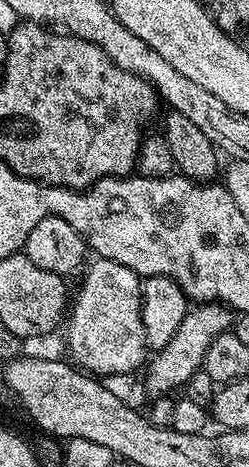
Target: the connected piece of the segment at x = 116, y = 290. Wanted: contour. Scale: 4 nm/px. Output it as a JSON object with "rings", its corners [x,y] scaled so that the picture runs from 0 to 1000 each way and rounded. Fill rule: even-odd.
{"rings":[[[382,552],[373,561],[329,597],[313,642],[289,649],[297,668],[265,709],[277,767],[382,807],[506,803],[554,784],[566,788],[594,769],[570,685],[570,597],[530,576],[446,555]]]}

